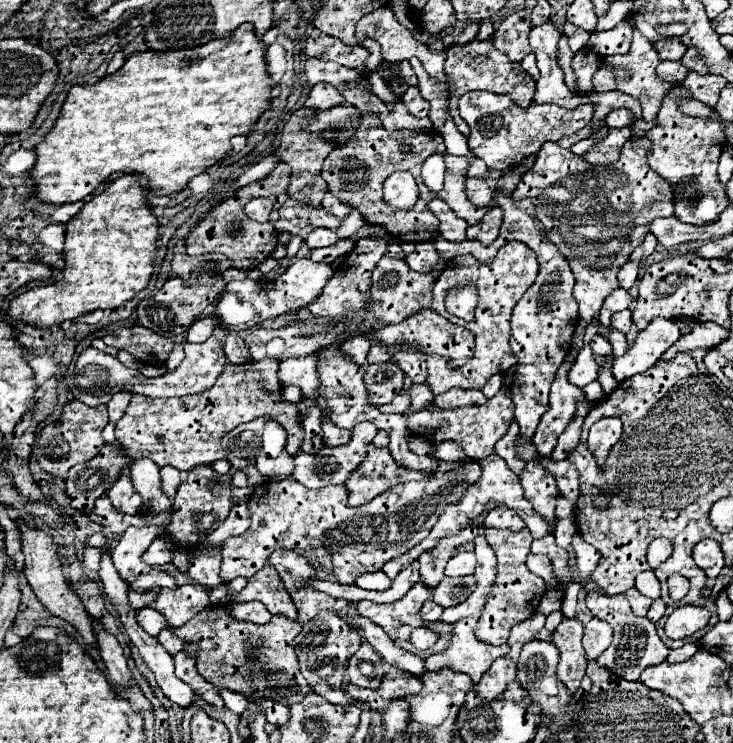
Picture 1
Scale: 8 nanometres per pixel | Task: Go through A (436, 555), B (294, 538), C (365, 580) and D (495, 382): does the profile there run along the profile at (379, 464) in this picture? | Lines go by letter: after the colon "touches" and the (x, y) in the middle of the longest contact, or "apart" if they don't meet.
A: apart
B: touches (380, 493)
C: apart
D: apart

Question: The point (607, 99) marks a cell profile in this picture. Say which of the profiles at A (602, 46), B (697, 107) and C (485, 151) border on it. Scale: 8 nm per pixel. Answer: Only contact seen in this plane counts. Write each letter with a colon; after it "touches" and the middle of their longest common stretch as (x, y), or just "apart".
A: apart
B: apart
C: touches (594, 108)

